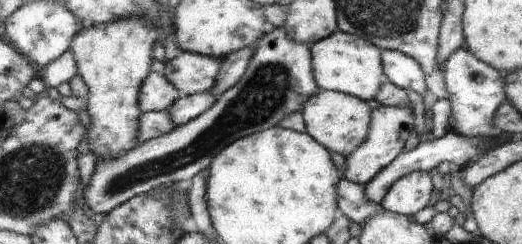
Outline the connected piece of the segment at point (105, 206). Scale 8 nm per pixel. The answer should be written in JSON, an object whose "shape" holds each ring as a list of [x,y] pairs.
{"shape":[[[274,27],[260,41],[246,75],[225,91],[212,109],[191,122],[177,126],[168,135],[143,141],[130,153],[95,163],[90,183],[83,193],[84,205],[105,216],[136,196],[147,195],[158,185],[194,179],[225,147],[254,133],[278,126],[284,117],[301,113],[308,99],[318,94],[310,45],[292,41],[284,27]]]}

